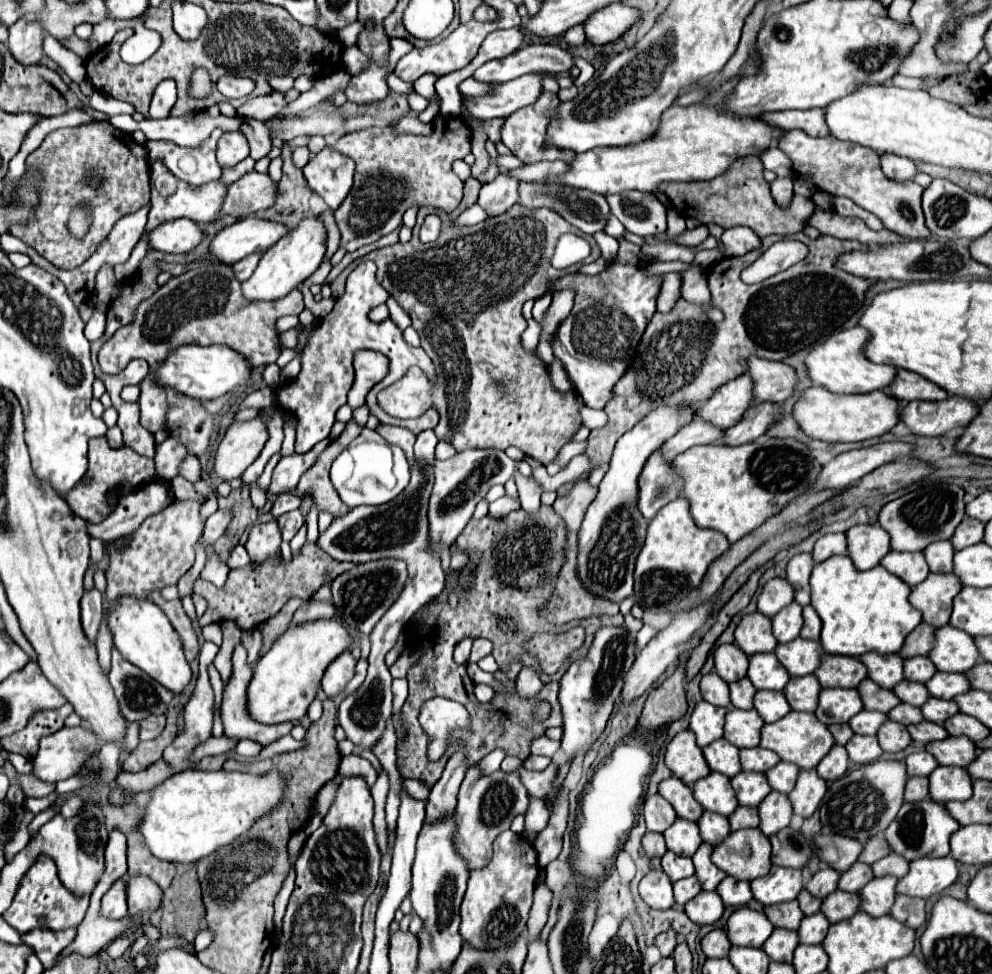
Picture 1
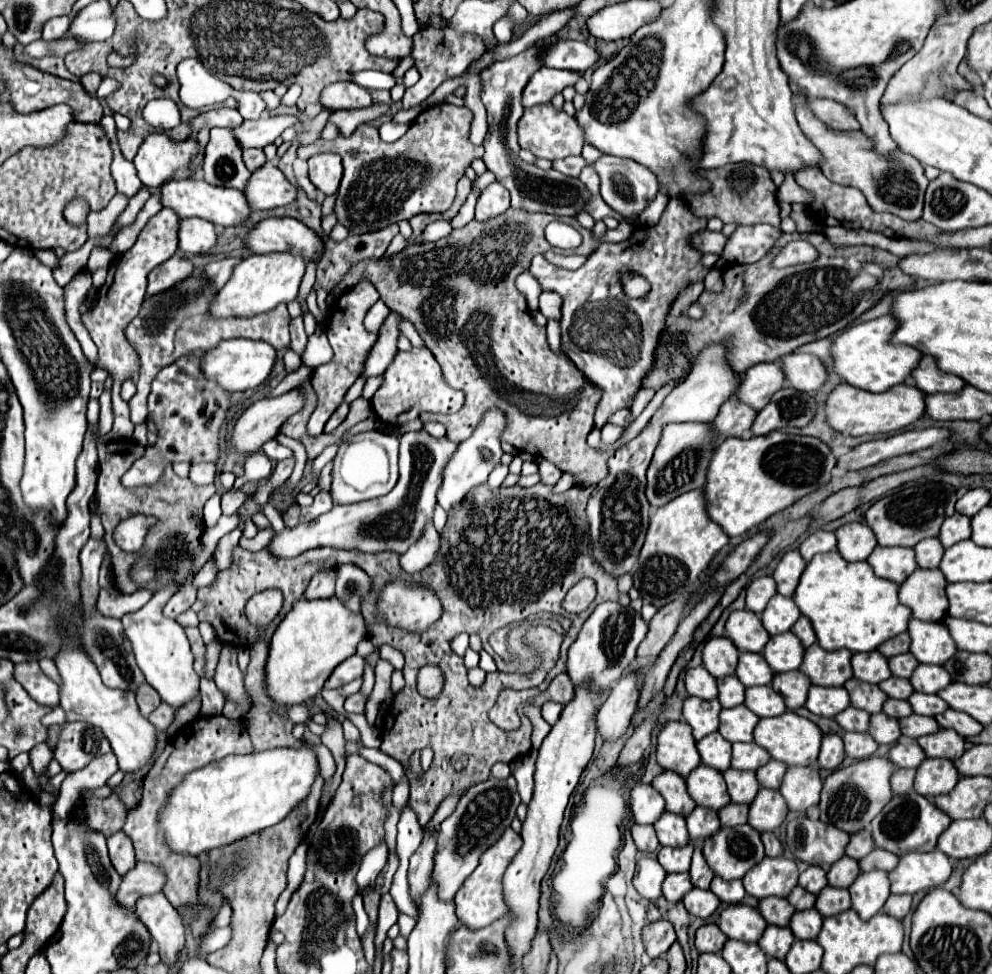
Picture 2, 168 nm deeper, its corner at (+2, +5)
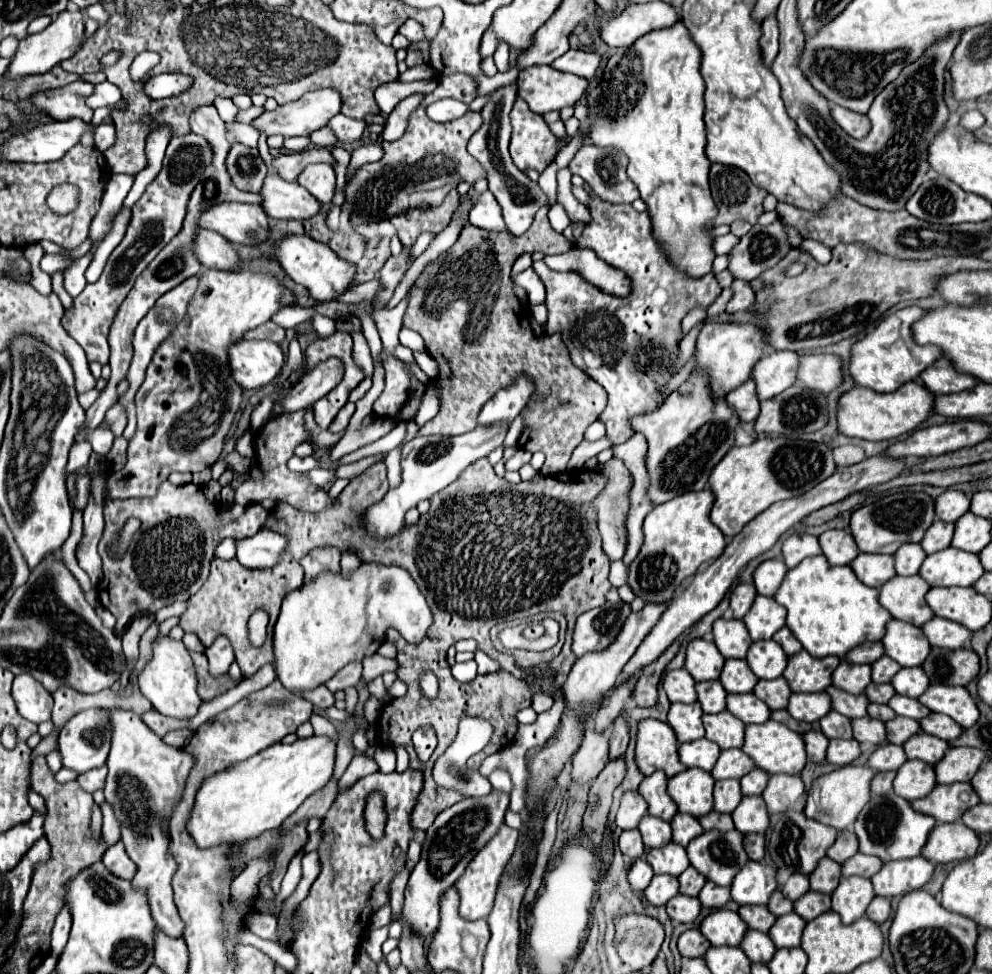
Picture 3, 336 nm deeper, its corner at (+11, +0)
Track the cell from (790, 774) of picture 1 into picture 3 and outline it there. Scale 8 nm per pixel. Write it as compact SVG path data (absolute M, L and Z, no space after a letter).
M754 768L744 778L740 778L742 794L744 796L758 796L758 794L762 794L766 782L768 782L768 774L762 772L762 770L758 770L758 768Z

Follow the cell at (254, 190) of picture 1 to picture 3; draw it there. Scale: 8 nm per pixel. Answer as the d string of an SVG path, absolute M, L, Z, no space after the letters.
M268 174L262 186L262 208L272 218L304 220L322 210L322 204L298 182L286 182L276 174Z

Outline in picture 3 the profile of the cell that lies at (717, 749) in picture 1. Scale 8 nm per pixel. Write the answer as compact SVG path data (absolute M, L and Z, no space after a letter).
M708 738L684 742L684 744L678 746L678 756L680 756L680 762L684 766L688 766L688 768L696 766L696 768L702 768L706 772L710 772L714 768L718 754L720 754L718 744L710 742Z

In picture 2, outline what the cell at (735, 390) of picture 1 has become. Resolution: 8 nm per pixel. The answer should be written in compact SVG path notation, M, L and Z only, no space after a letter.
M759 363L749 367L739 381L739 389L735 389L733 397L755 411L761 411L771 395L785 385L785 375L781 363Z

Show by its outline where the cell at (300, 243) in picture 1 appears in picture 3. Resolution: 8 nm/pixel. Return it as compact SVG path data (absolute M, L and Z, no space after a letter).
M204 268L200 270L200 282L196 296L188 302L186 316L176 328L164 338L152 356L152 364L146 370L146 380L136 394L138 426L134 436L128 440L128 460L120 472L108 476L106 496L110 500L126 498L150 498L158 486L168 478L170 472L202 472L210 468L222 454L224 440L234 424L236 412L242 404L242 388L232 382L232 370L228 366L228 348L242 340L248 330L268 322L278 312L282 282L266 272L224 272Z

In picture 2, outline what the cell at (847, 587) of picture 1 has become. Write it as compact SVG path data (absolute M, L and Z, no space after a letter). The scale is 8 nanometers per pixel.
M839 551L813 557L795 589L795 603L811 619L817 643L827 651L849 649L851 653L875 651L887 639L907 631L911 609L899 603L899 585L873 573L867 561L847 563Z

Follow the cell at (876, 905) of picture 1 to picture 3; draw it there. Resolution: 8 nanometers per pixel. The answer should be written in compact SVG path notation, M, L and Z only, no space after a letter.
M850 876L842 878L838 888L832 892L832 904L834 912L840 914L844 924L852 924L860 916L864 916L868 904L874 898L874 890L868 878L862 876Z

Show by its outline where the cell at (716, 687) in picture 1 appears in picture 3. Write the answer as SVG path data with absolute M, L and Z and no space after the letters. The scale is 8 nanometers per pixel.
M684 668L666 672L664 680L662 680L662 686L664 686L666 694L668 694L668 700L670 702L684 702L684 704L696 702L694 684L696 684L694 678Z

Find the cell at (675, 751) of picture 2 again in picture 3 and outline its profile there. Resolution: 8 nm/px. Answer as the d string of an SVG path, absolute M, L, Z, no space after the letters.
M646 718L638 722L636 732L636 764L644 776L654 770L664 770L668 778L686 770L678 760L678 740L674 730L656 718Z

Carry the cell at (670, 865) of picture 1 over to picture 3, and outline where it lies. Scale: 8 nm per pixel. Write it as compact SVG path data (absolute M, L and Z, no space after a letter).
M674 842L650 850L646 858L648 858L648 862L650 862L650 866L654 868L656 874L680 876L680 872L684 872L690 866L686 850L680 844L674 844Z

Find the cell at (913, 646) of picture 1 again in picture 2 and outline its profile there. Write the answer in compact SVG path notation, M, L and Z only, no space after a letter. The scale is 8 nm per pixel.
M905 631L905 633L901 633L901 635L897 635L897 637L889 639L889 641L885 641L885 643L879 647L879 651L881 651L885 657L893 657L893 655L901 655L901 653L909 651L909 633Z

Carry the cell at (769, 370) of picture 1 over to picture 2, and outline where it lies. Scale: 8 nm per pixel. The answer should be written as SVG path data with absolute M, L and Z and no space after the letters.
M789 353L781 357L781 365L783 365L787 385L801 393L819 389L827 377L823 363L813 355Z

